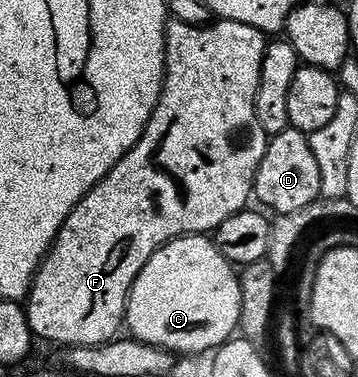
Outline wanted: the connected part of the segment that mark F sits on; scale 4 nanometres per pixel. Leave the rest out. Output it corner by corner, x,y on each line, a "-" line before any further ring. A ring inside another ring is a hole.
174,18
167,20
164,28
164,84
160,87
160,96
150,113
147,125
144,126
140,140
84,194
78,205
74,205
74,209
58,229
52,246
44,252
44,258
36,268
35,275
32,276
32,288
26,296
26,310
28,324
37,340
49,339
50,342
60,343
59,345
64,347
93,347
99,343
112,342
117,338
119,331
116,330
124,323
124,310
128,304
132,282
138,277
142,265
146,265
149,257
162,244
169,243
172,239
183,235
212,233
226,217
245,209
249,202
247,199
250,199
254,191
256,170
262,161
262,153
266,153
266,145
270,138
262,129
262,125
258,125
258,117
254,113
254,97
258,93
258,77
265,46
265,32
242,21
217,18
215,21
202,23
199,27
192,27
186,21

